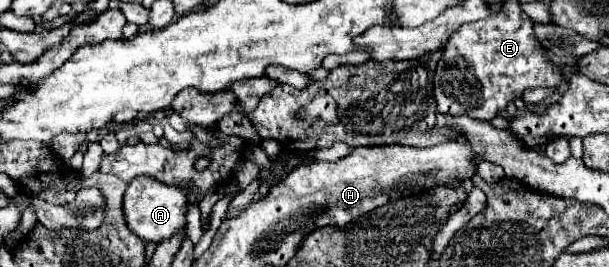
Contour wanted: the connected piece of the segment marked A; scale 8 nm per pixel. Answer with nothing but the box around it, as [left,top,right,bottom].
[124,178,188,242]

